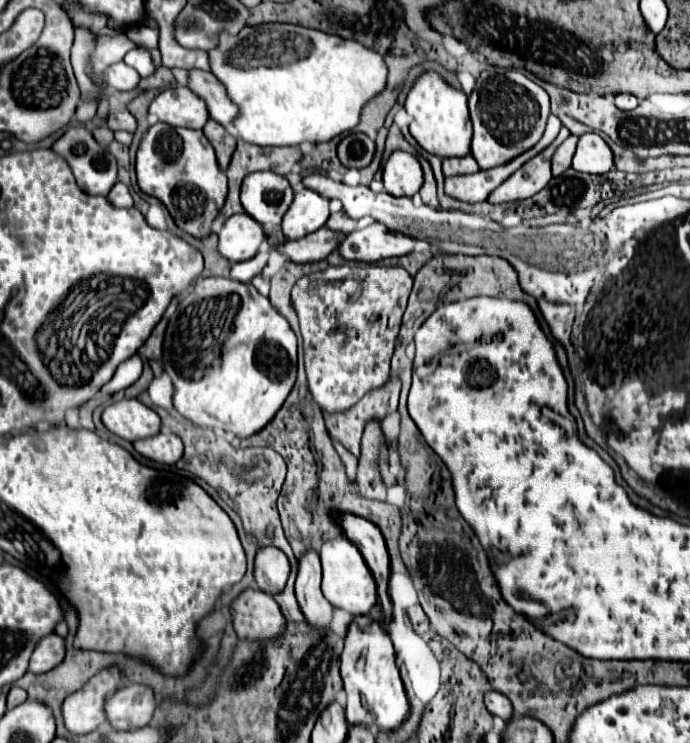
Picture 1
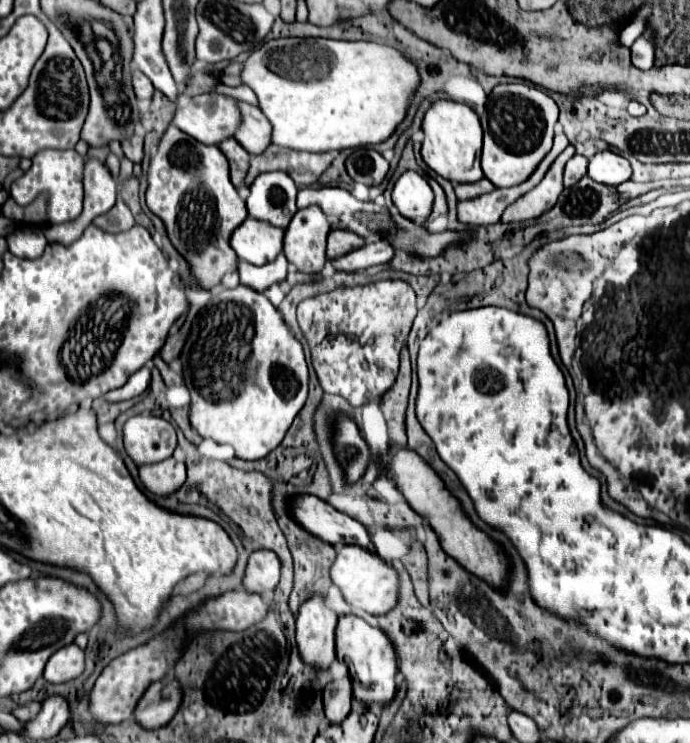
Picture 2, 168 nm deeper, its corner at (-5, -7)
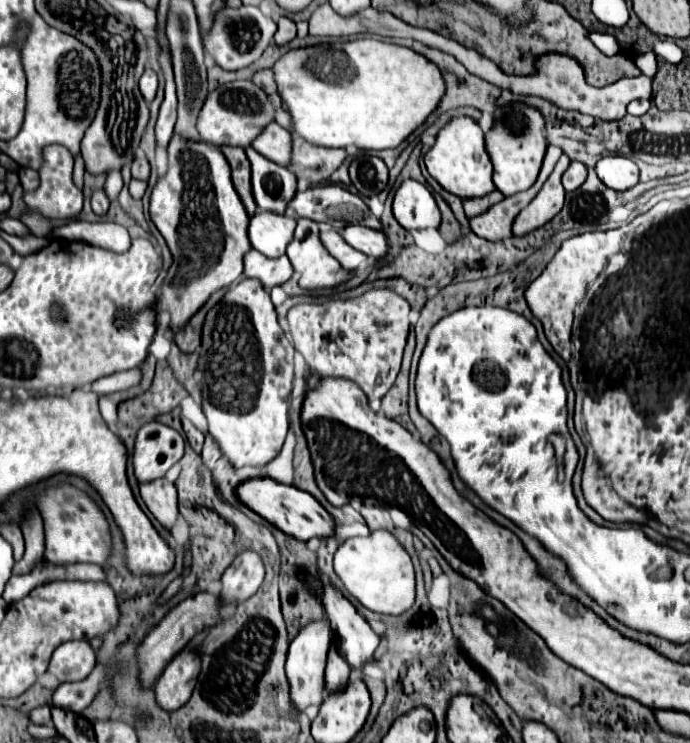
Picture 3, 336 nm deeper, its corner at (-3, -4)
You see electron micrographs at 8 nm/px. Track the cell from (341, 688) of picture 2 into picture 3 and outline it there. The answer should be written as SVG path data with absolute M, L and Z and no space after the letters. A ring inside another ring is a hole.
M331 643L329 653L327 653L327 671L325 671L325 679L327 679L327 693L335 693L341 687L345 687L345 683L349 681L349 663L343 661L343 653L339 653L339 649L335 649L337 645Z

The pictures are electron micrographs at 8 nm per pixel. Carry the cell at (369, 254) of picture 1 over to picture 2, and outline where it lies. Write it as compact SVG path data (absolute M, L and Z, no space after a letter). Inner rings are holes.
M379 240L379 242L367 242L361 248L351 250L349 254L335 258L331 264L335 270L355 272L355 270L387 264L393 258L393 254L395 254L393 246L387 244L385 240Z

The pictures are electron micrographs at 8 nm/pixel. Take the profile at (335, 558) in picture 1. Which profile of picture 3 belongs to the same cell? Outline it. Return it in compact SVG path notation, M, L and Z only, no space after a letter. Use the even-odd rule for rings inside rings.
M377 529L367 537L351 537L339 545L335 553L335 571L347 591L367 609L401 615L415 603L415 569L409 553L387 529Z

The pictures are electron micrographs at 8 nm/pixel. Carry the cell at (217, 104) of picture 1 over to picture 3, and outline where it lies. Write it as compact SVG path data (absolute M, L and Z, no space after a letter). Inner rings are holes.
M277 123L267 125L267 131L263 131L251 143L251 147L255 147L261 155L283 167L291 165L291 133Z

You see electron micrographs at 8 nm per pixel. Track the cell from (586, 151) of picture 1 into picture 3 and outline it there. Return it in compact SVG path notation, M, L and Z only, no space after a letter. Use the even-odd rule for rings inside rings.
M603 157L603 159L597 163L597 167L595 167L599 179L601 179L609 189L627 191L627 189L631 189L631 187L635 187L635 185L639 183L639 167L637 167L629 157L617 157L617 159L613 161L613 167L615 167L615 169L621 167L623 175L617 177L611 169L607 169L607 157Z

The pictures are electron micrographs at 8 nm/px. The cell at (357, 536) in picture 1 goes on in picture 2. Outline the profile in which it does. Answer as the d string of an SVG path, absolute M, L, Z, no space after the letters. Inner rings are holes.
M305 496L305 500L297 504L297 520L301 520L309 532L317 532L317 536L329 544L355 544L375 554L375 546L365 526L335 510L325 500L317 500L317 496Z

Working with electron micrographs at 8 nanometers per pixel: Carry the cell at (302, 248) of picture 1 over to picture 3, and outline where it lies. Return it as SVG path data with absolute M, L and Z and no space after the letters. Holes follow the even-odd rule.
M351 225L351 227L345 227L341 233L343 233L343 239L351 247L359 249L361 253L367 253L367 257L371 257L371 259L379 261L379 259L385 259L389 253L387 235L383 231Z

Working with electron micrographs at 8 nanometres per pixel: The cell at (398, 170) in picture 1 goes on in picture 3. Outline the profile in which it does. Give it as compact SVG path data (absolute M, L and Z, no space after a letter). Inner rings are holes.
M407 179L399 187L393 199L393 213L399 225L407 231L415 229L439 229L441 213L439 207L425 185Z

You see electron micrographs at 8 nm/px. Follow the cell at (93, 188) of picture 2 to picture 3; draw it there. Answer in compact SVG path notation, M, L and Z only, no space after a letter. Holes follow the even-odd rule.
M95 191L91 197L91 207L95 211L95 215L105 215L109 209L109 199L105 195L105 191Z

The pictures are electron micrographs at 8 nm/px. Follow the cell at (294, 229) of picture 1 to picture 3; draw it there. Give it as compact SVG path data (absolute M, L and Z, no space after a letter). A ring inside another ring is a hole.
M297 219L297 229L295 229L295 239L287 247L287 257L293 265L293 271L299 275L299 287L305 291L315 291L315 289L333 289L341 283L347 283L353 273L343 269L339 261L335 261L331 255L321 245L319 239L319 227L315 221L309 219Z

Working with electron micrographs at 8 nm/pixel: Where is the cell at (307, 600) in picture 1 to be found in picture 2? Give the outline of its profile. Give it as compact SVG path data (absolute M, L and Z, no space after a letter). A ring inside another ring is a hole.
M313 594L297 612L297 646L307 664L329 668L335 658L335 628L339 614L329 610L325 596Z

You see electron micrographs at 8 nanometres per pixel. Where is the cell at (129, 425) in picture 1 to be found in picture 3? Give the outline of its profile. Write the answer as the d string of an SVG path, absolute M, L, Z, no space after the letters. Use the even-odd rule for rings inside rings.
M157 421L139 429L133 453L135 477L139 483L161 479L181 457L183 437L175 429Z

